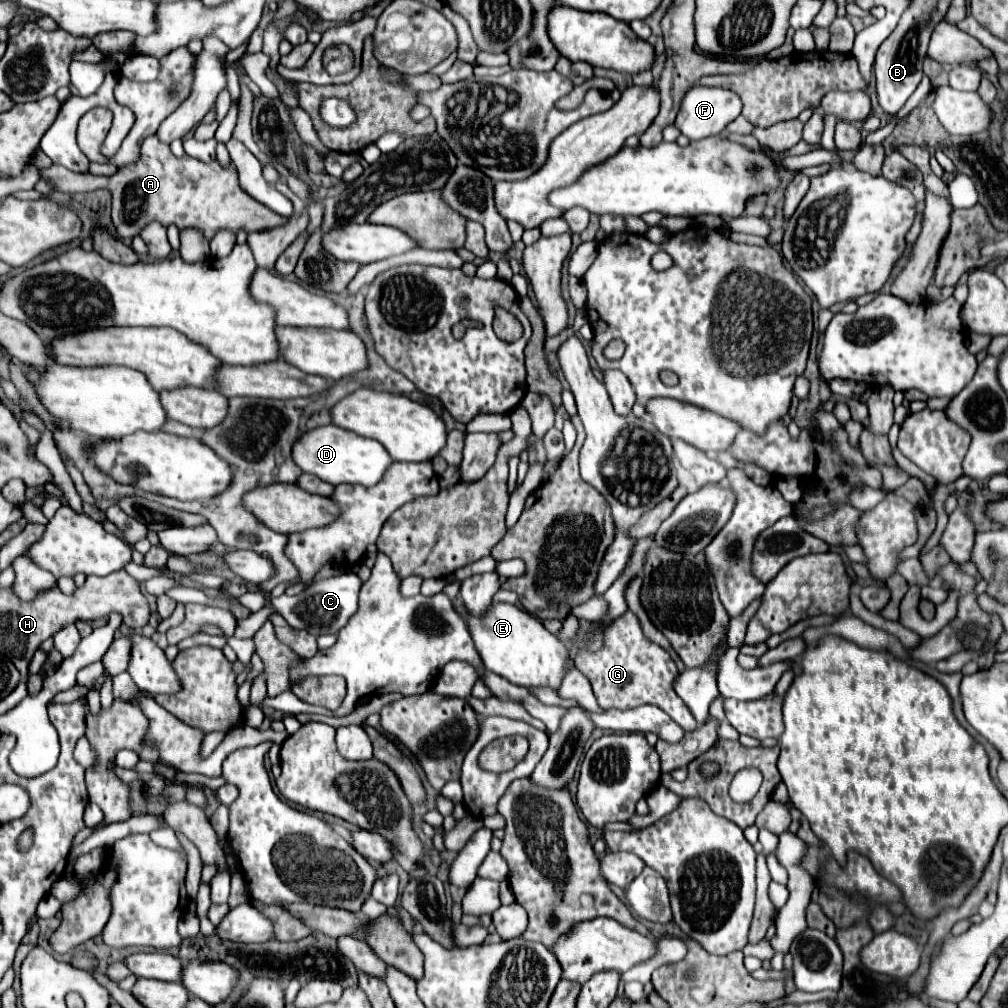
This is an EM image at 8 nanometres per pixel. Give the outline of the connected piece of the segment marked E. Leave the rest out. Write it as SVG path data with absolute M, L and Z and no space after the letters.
M460 597L454 599L454 605L456 605L456 613L466 617L470 637L486 669L522 687L552 687L552 689L560 687L566 673L564 665L566 665L568 649L550 631L544 629L540 619L532 617L522 607L510 603L492 603L488 607L488 613L484 613L482 617L472 617L464 609Z

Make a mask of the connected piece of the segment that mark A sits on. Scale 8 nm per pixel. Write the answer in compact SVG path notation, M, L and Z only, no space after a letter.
M156 135L148 137L142 143L140 159L136 163L118 169L112 177L94 177L82 173L76 175L74 171L68 171L60 165L42 169L40 175L50 179L56 191L66 193L82 193L106 187L112 193L112 221L118 237L122 239L136 237L140 229L154 219L166 227L170 223L174 223L178 229L198 227L208 239L212 239L214 233L222 227L232 229L234 233L238 229L246 229L246 233L252 233L284 223L284 217L278 217L278 213L268 211L262 203L256 203L240 189L234 163L222 167L218 161L202 163L188 155L178 159L172 155L168 145L158 141Z

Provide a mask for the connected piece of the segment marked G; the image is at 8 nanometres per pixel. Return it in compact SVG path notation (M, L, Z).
M632 611L610 623L604 629L604 647L596 653L580 653L576 657L576 667L590 681L594 697L602 709L624 711L650 703L668 713L684 731L692 731L698 727L690 709L672 689L672 681L678 673L676 663L660 645L644 637L640 621Z

